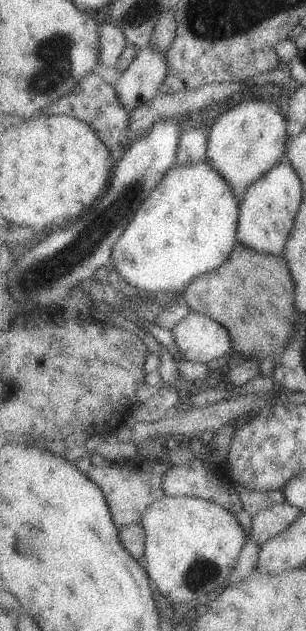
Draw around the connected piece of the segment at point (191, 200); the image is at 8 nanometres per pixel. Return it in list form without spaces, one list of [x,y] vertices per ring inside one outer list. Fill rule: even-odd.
[[[204,160],[190,167],[173,167],[140,208],[115,247],[113,261],[116,262],[119,276],[140,290],[141,295],[168,291],[184,294],[196,279],[220,269],[231,258],[239,245],[241,207],[234,189],[212,165],[212,161]]]

